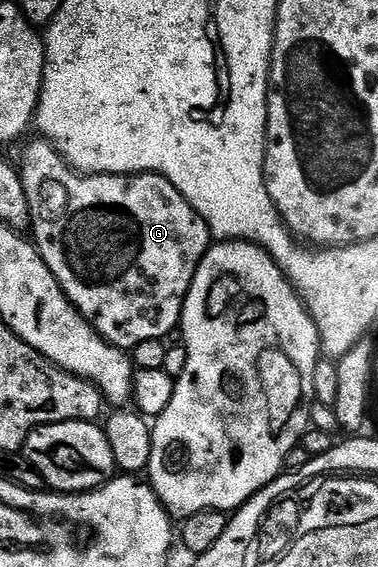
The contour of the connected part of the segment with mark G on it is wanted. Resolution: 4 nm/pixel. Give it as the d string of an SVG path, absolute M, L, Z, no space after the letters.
M37 140L26 150L26 159L20 162L20 173L24 192L28 196L28 204L25 209L30 212L30 225L32 227L32 241L38 248L38 255L48 264L52 276L60 284L60 288L68 296L68 300L81 314L86 317L88 324L96 333L110 343L117 346L119 350L132 352L136 344L144 344L144 340L165 339L166 334L170 334L179 329L182 321L182 309L184 300L192 288L192 280L196 276L196 268L200 268L202 258L212 245L212 235L208 224L176 192L176 188L167 178L161 178L158 174L80 174L58 155L54 145L45 140Z

